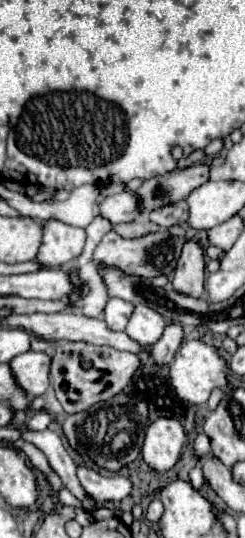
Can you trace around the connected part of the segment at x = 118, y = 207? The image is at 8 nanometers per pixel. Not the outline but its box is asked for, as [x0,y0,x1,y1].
[98,190,140,224]

